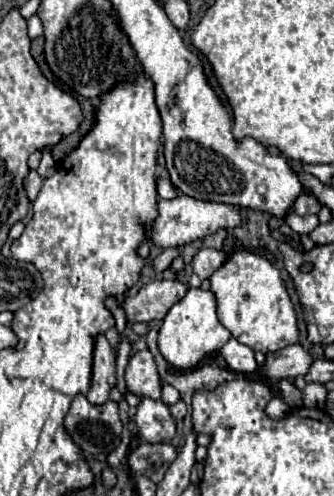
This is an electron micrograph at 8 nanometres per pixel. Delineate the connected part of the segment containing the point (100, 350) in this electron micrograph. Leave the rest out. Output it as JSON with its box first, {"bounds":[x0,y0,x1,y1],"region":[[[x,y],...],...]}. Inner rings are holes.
{"bounds":[87,336,117,406],"region":[[[97,336],[95,340],[95,358],[93,358],[93,378],[87,400],[95,406],[101,406],[109,400],[111,388],[117,384],[115,378],[115,352],[105,340],[105,336]]]}

